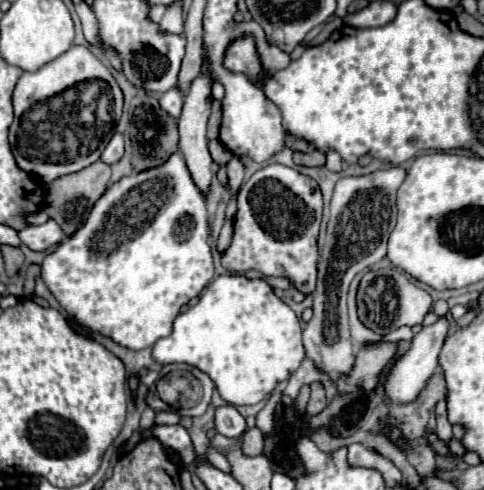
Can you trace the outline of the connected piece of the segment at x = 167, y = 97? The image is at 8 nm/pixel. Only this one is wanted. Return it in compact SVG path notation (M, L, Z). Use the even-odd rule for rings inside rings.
M179 86L163 92L159 96L159 104L163 106L163 110L167 110L171 116L179 116L181 114L181 108L183 108L183 90Z

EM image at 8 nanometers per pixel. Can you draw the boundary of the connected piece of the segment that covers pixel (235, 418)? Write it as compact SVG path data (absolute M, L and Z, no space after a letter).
M227 404L215 408L215 428L227 438L239 438L247 430L247 424L245 418L237 412L237 408Z

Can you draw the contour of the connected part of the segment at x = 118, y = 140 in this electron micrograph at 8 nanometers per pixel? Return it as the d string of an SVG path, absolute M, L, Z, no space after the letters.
M113 134L113 138L111 138L111 142L107 144L107 148L103 150L103 154L101 154L101 160L105 162L105 164L115 164L115 162L119 162L121 160L121 156L125 154L125 144L123 144L123 136L121 134Z

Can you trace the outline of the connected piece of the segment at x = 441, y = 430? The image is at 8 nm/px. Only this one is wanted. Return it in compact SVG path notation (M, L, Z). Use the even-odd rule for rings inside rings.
M443 400L443 406L437 406L437 434L445 442L451 442L453 440L451 424L447 420L447 404L445 404L445 400Z

